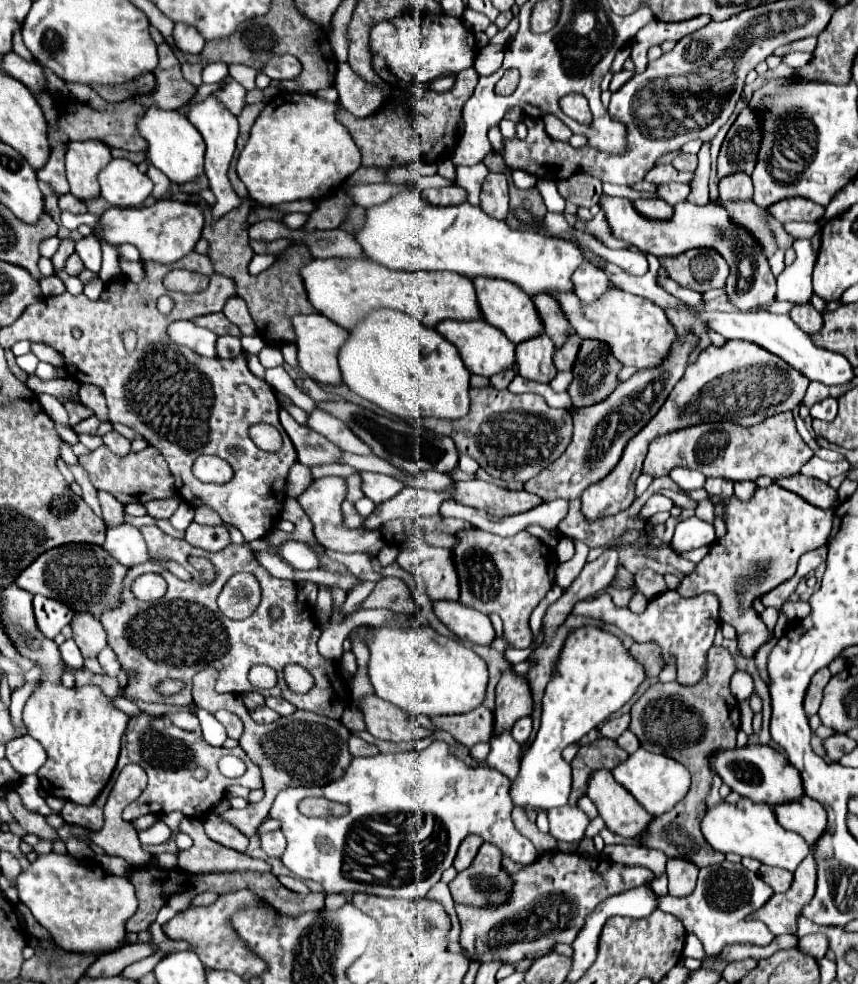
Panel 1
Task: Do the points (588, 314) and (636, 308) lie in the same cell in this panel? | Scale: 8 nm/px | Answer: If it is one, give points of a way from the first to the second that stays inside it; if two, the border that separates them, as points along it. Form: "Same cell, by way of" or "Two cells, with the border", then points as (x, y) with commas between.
Same cell, by way of (612, 308)

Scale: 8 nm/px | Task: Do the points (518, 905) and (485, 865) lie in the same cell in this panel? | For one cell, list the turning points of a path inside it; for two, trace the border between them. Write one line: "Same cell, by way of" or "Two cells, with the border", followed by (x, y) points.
Two cells, with the border (455, 903), (475, 908), (500, 908), (502, 905), (505, 905), (508, 901), (510, 901), (513, 889), (512, 875)

